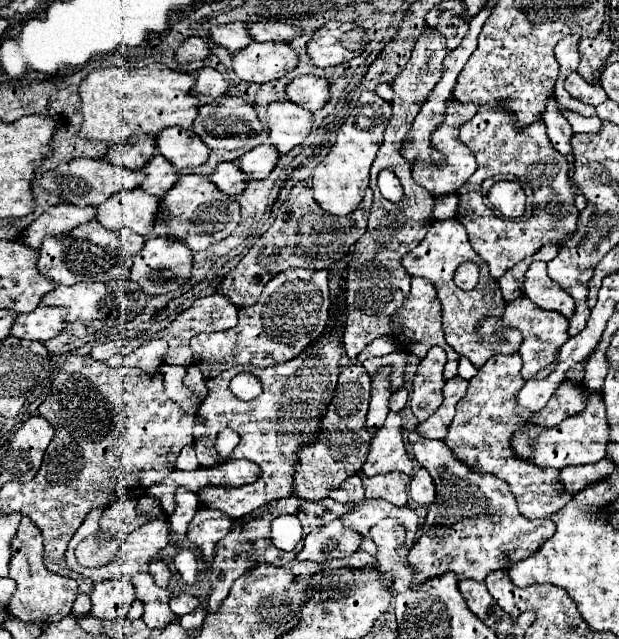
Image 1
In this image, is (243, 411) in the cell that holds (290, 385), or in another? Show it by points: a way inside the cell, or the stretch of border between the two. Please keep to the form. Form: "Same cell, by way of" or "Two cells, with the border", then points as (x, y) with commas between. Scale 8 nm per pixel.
Same cell, by way of (280, 400)

